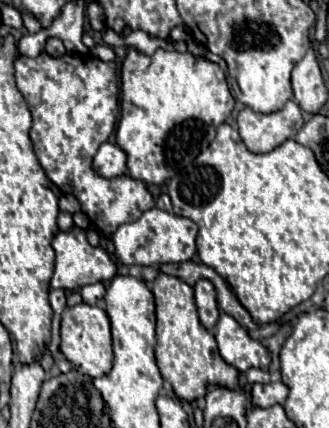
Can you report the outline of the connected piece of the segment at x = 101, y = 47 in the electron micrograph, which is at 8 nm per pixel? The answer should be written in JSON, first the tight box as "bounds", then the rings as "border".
{"bounds":[91,44,115,62],"border":[[[97,44],[94,48],[91,49],[91,54],[100,58],[104,62],[112,62],[115,60],[115,52],[112,47],[105,44]]]}

